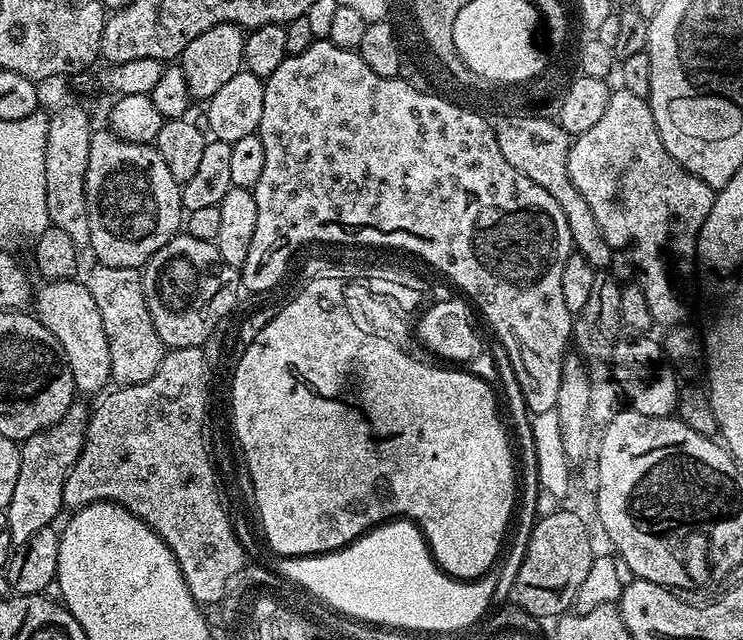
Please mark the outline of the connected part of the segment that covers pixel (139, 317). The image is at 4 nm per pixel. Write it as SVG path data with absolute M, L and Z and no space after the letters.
M99 262L93 263L93 265L86 277L86 283L90 294L94 294L94 302L98 305L98 314L102 314L102 330L106 330L106 338L110 346L111 383L116 386L134 386L146 382L158 370L166 349L158 338L158 330L154 330L150 310L144 301L144 277L141 269L106 266Z

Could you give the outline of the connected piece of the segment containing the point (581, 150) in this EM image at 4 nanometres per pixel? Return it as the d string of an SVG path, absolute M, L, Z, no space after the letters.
M617 87L609 95L606 110L602 118L598 118L598 123L569 143L568 169L570 182L574 182L574 186L578 186L578 194L586 198L586 206L590 206L594 213L602 238L610 242L613 250L627 250L631 254L653 321L657 325L664 324L665 329L685 323L692 308L692 275L698 269L696 243L706 222L706 214L710 214L710 206L714 206L716 192L706 186L702 178L690 174L690 170L686 170L672 157L670 150L666 150L647 99Z

